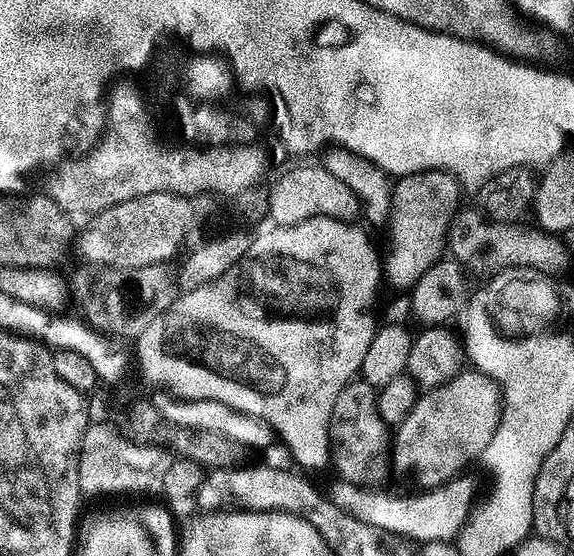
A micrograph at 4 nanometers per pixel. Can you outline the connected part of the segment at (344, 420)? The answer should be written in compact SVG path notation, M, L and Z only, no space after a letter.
M354 378L350 380L349 383L346 384L342 388L342 390L339 392L339 394L336 396L335 404L332 406L331 410L331 416L329 418L329 442L331 445L331 464L332 467L335 469L336 467L338 468L339 471L342 472L343 475L345 476L351 476L347 478L357 478L353 476L361 476L364 474L365 471L368 470L369 467L372 466L373 464L373 459L376 458L377 455L380 454L381 451L384 450L386 451L387 448L387 425L383 423L380 418L377 417L377 405L376 405L376 399L375 399L375 390L370 387L368 383L366 383L364 380L360 378Z

